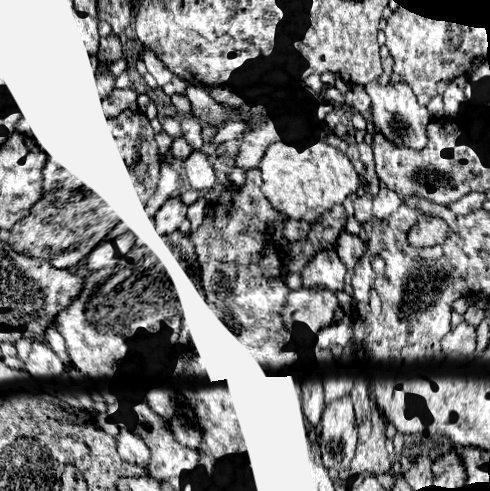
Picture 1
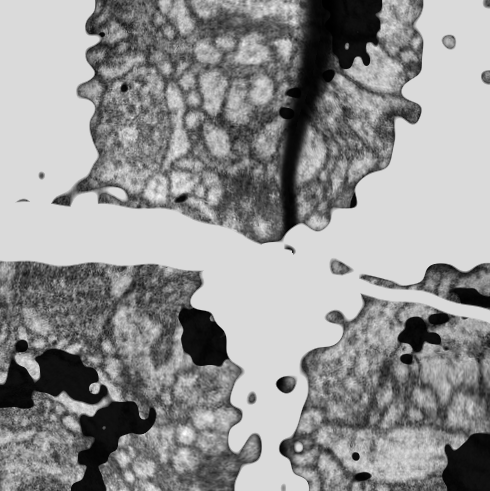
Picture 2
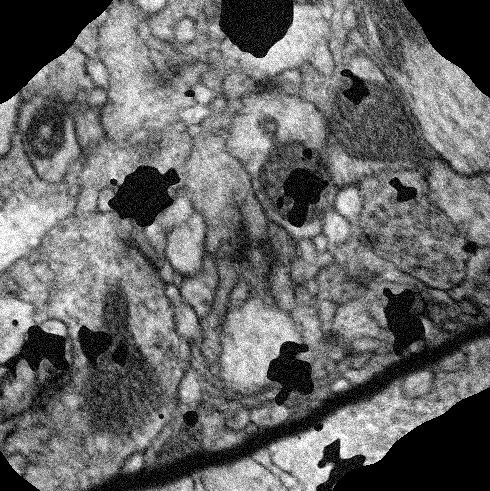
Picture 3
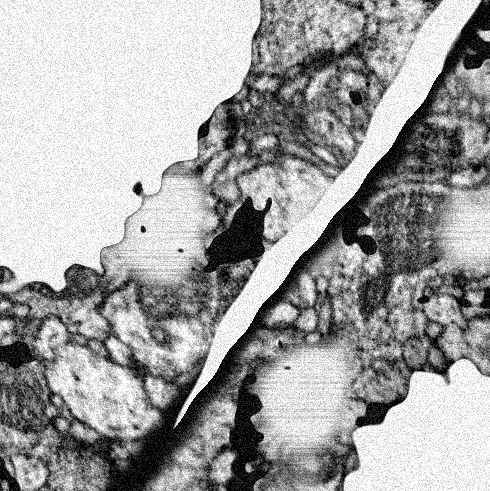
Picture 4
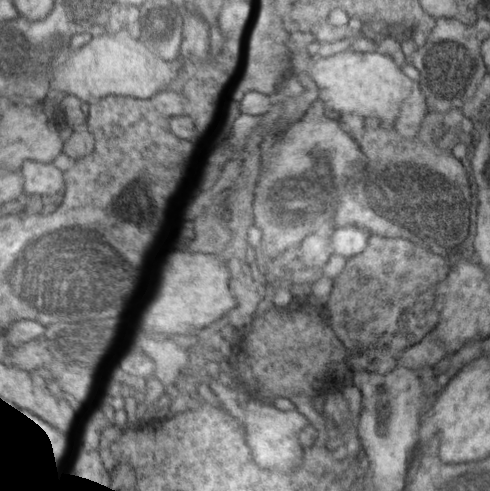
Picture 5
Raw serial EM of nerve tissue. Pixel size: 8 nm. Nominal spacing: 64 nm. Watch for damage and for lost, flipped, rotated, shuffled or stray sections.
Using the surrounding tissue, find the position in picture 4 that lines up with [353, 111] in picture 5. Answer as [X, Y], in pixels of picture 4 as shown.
[119, 370]

